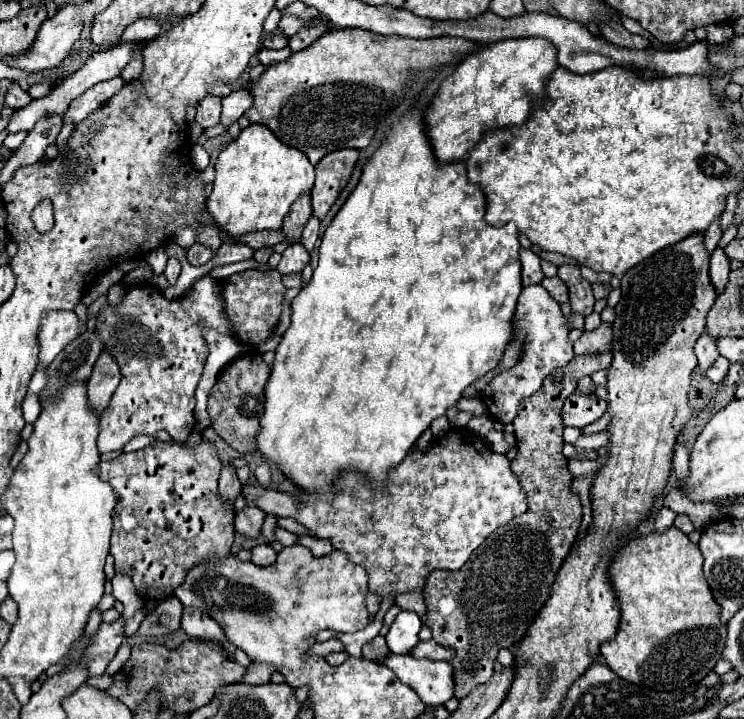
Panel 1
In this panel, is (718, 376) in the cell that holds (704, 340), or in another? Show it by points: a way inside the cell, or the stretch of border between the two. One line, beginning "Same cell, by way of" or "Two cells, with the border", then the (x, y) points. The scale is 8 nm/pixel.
Two cells, with the border (703, 374), (708, 368), (710, 368), (710, 366), (712, 366), (712, 364), (716, 361), (716, 358), (718, 358), (718, 356), (721, 355)

